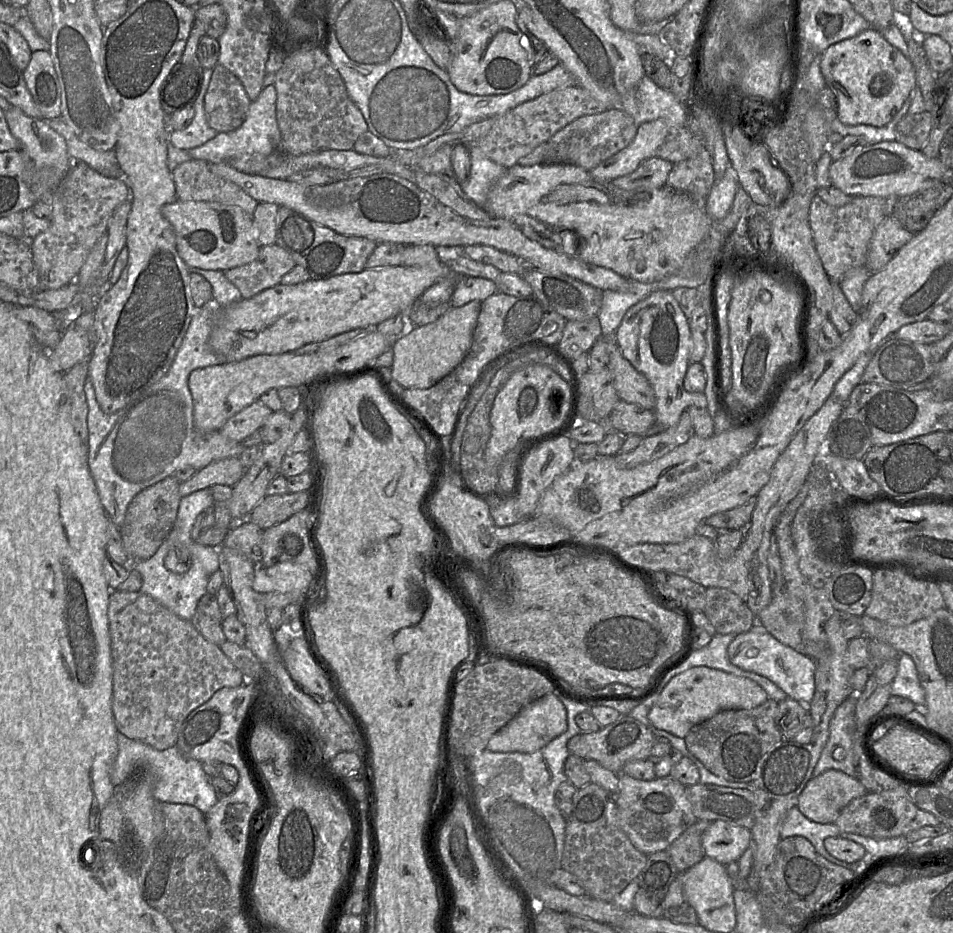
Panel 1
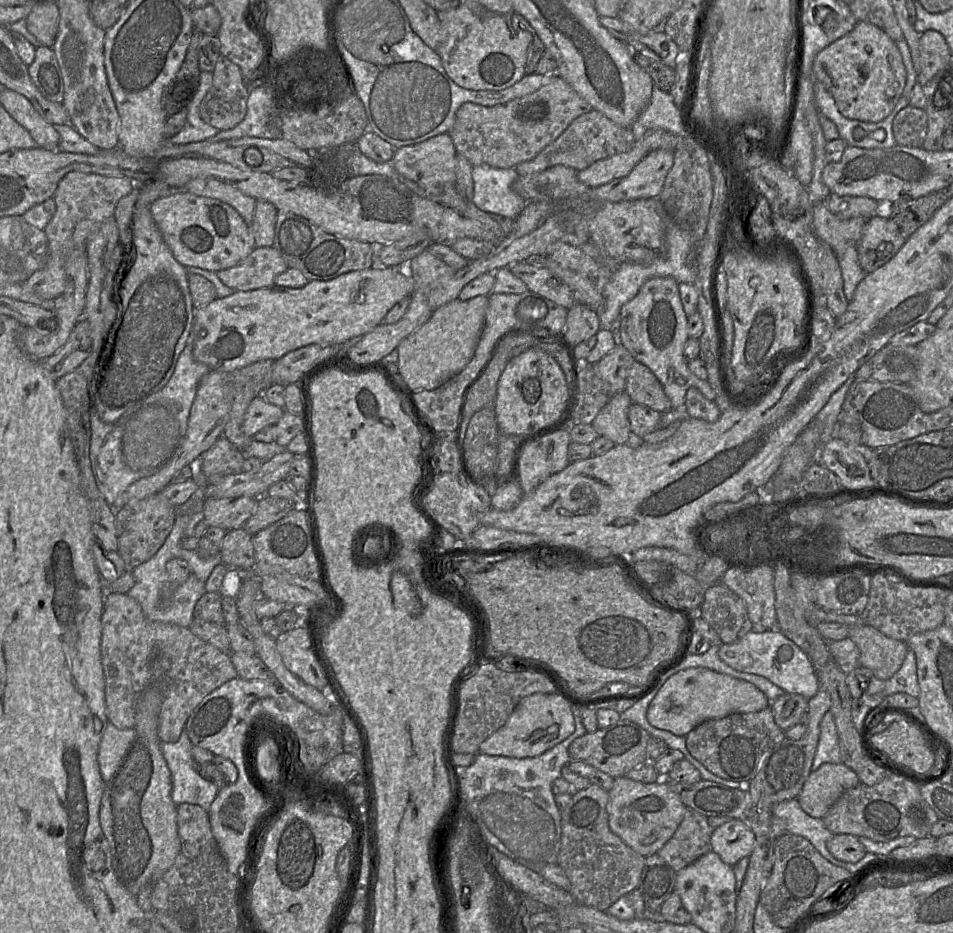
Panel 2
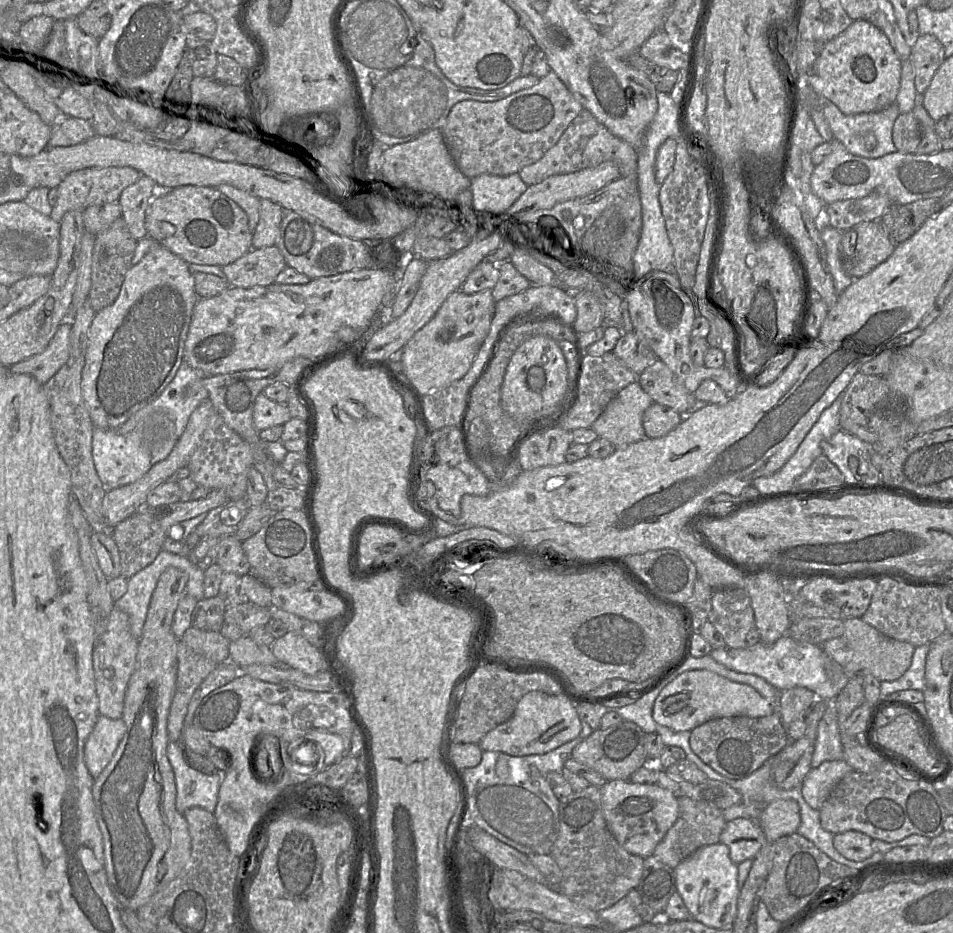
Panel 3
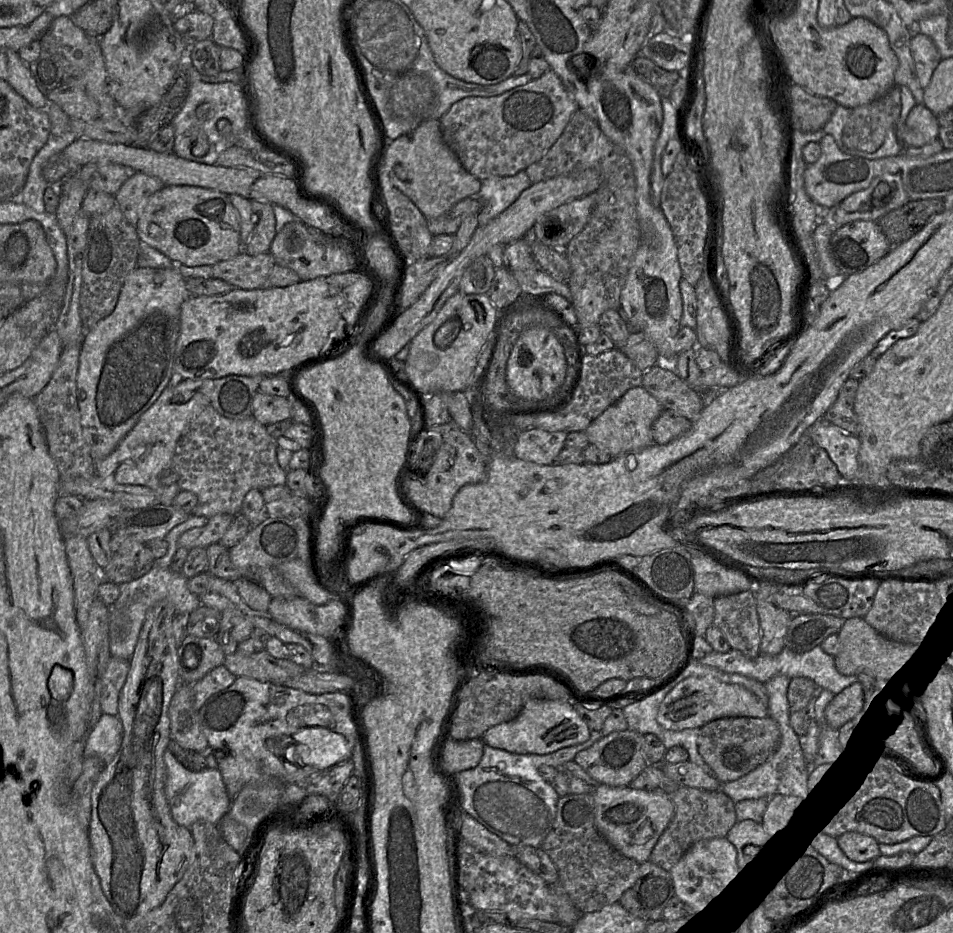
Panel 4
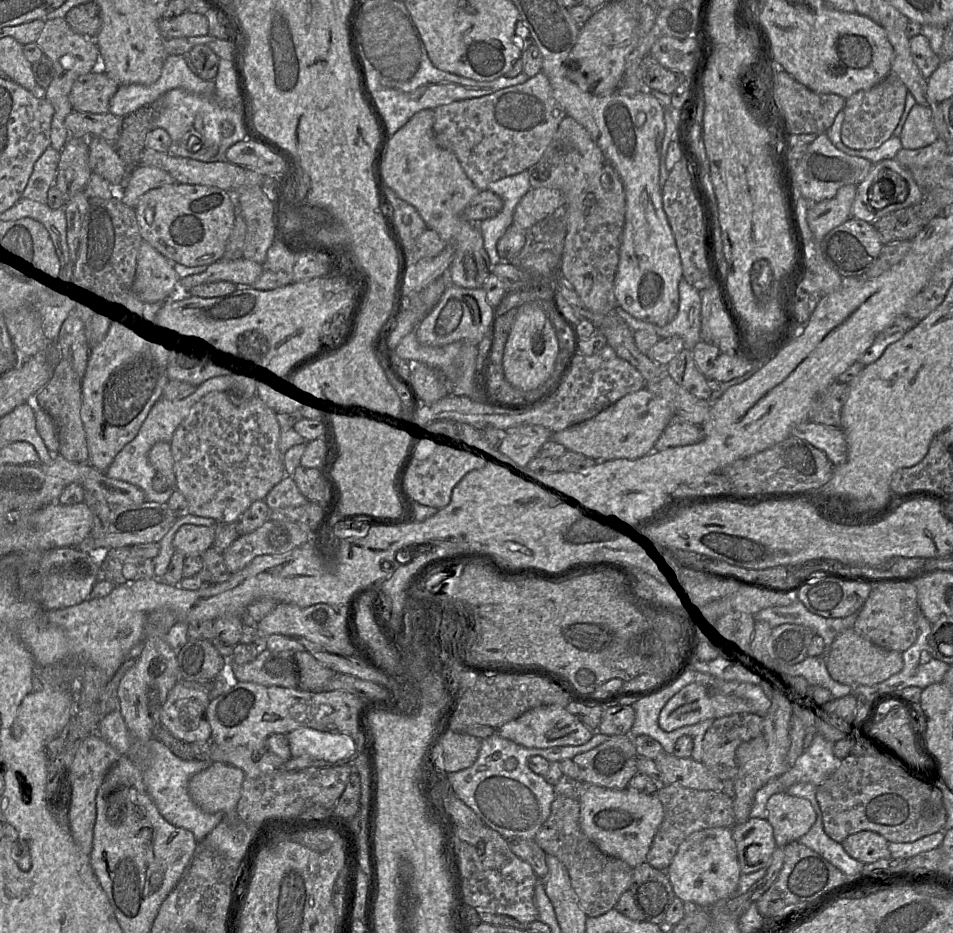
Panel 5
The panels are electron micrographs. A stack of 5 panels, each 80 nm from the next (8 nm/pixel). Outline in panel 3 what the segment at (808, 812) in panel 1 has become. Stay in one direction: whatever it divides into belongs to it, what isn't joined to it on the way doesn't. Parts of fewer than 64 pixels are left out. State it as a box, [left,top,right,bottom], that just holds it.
[801,760,853,810]

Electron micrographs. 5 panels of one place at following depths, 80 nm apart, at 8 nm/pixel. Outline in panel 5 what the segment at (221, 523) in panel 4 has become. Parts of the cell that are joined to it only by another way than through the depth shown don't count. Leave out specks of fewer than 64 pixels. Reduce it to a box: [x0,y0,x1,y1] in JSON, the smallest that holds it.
[172,524,218,556]

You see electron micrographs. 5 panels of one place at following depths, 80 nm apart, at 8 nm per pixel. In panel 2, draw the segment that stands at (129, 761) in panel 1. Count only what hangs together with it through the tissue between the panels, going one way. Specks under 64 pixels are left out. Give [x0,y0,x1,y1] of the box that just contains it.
[98,722,219,812]

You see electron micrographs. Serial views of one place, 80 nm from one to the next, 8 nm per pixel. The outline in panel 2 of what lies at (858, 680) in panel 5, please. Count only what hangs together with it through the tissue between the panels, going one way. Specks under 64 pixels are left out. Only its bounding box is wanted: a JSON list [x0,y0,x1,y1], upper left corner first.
[848,626,908,680]

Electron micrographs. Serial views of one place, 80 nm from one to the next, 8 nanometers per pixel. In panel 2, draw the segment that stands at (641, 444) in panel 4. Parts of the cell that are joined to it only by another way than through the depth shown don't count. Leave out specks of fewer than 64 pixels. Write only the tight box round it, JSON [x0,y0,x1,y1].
[592,391,632,445]

